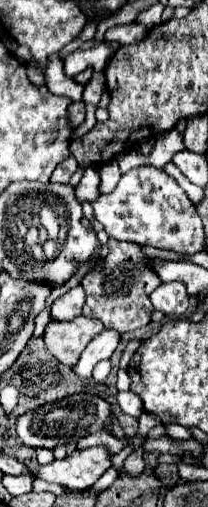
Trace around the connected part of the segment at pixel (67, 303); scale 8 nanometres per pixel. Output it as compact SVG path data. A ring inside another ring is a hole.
M77 285L77 287L69 289L65 295L61 295L53 303L53 307L51 307L51 319L55 319L55 321L71 321L77 315L81 315L83 303L85 303L83 287Z

